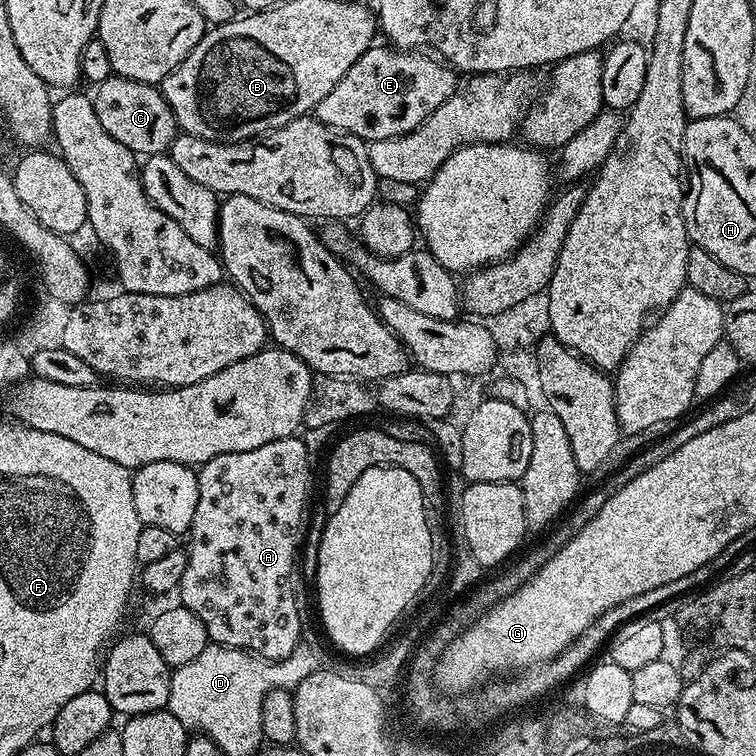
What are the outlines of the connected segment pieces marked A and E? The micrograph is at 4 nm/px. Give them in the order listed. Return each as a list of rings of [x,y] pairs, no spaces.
[[[297,438],[275,440],[258,450],[249,452],[231,452],[218,454],[218,458],[210,458],[198,468],[198,506],[194,510],[194,518],[190,535],[187,537],[186,551],[188,565],[182,574],[182,582],[178,589],[179,603],[189,608],[202,621],[208,631],[211,643],[221,644],[227,648],[243,648],[262,660],[285,660],[291,652],[301,647],[300,640],[300,604],[296,601],[296,588],[292,585],[292,575],[296,572],[296,559],[300,556],[300,539],[304,536],[304,511],[308,508],[308,491],[312,488],[312,460],[308,457],[308,448]]]
[[[373,46],[364,51],[362,58],[346,70],[342,82],[338,82],[338,86],[316,104],[316,119],[366,142],[405,136],[456,92],[457,73],[443,59],[424,50],[387,47]]]

